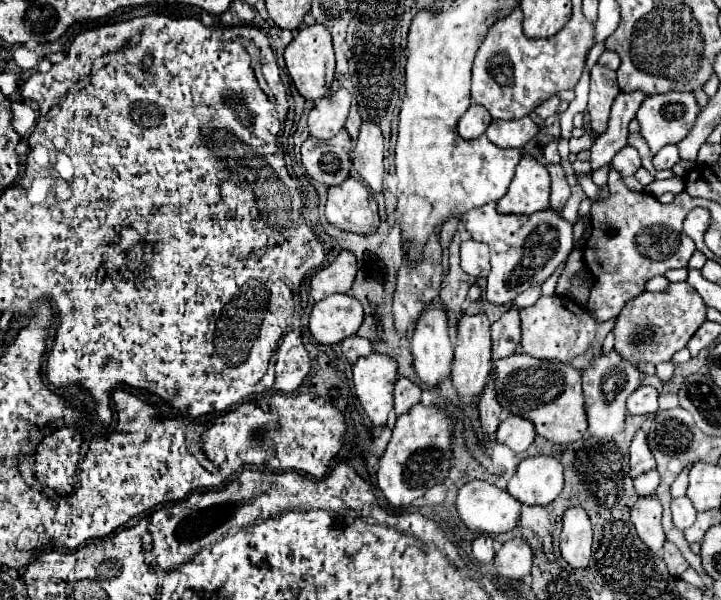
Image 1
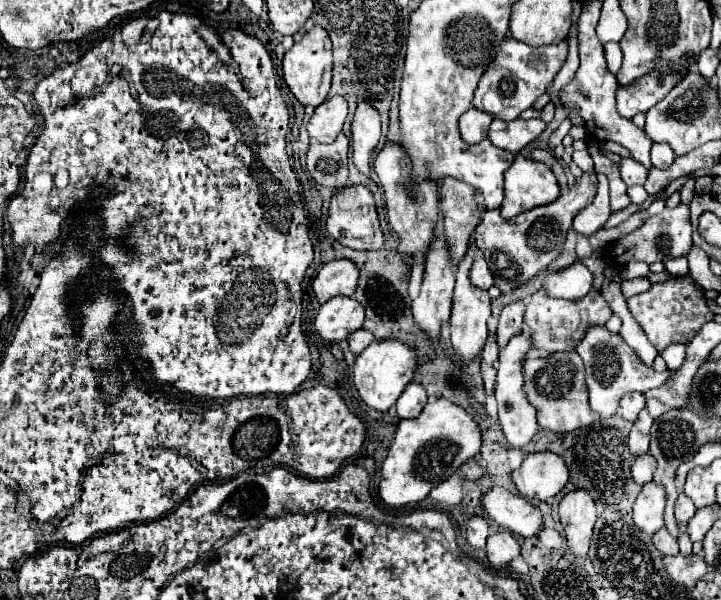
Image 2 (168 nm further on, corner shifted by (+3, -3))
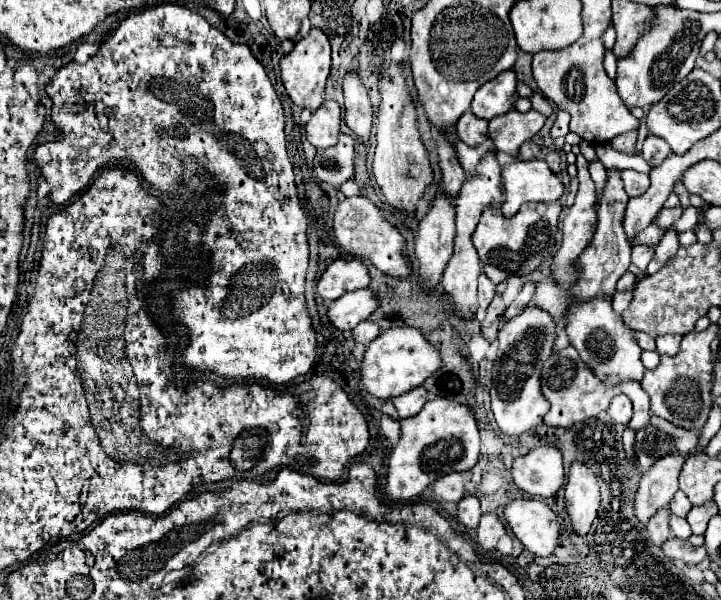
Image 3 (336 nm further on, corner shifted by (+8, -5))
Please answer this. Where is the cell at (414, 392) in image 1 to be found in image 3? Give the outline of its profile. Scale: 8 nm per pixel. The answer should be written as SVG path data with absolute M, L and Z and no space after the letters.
M419 386L419 388L409 390L409 392L403 394L403 396L393 398L391 402L395 404L395 408L397 408L397 412L399 412L399 418L411 418L411 416L415 416L415 414L421 412L423 404L427 402L427 392L425 392L423 386Z

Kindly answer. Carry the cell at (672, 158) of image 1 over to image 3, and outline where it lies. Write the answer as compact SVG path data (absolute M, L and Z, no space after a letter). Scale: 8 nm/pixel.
M647 136L645 144L643 144L643 150L641 150L641 156L645 158L645 162L651 166L651 168L657 168L659 164L663 164L663 160L671 154L671 148L665 140L657 138L657 136Z

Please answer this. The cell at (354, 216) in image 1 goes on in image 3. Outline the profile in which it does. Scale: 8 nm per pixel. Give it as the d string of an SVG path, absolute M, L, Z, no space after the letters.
M349 196L339 202L333 220L335 244L355 258L373 262L381 272L389 276L407 276L411 272L409 260L405 260L405 238L393 228L381 214L381 210L367 196Z

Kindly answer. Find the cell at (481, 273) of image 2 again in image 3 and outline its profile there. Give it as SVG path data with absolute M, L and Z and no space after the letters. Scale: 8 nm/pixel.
M481 274L479 276L479 306L485 310L493 296L495 296L495 284L485 274Z

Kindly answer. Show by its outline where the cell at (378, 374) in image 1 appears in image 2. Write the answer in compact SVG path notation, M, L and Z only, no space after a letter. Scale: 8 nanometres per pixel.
M396 338L392 340L382 340L382 342L372 342L358 358L354 364L354 384L360 394L360 398L374 410L388 412L388 408L400 398L404 388L414 380L414 372L418 368L418 350L416 346L410 346L406 342L398 342Z

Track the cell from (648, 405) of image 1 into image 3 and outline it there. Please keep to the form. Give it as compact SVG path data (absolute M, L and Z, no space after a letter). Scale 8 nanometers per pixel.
M619 394L611 400L611 406L609 406L607 412L609 412L609 416L613 418L615 424L629 424L629 420L633 416L631 400L625 394Z

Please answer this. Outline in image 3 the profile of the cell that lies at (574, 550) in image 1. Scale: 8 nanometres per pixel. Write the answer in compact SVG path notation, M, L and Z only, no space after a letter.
M573 462L565 484L565 508L571 518L573 534L585 536L599 508L599 486L589 468L581 462Z

